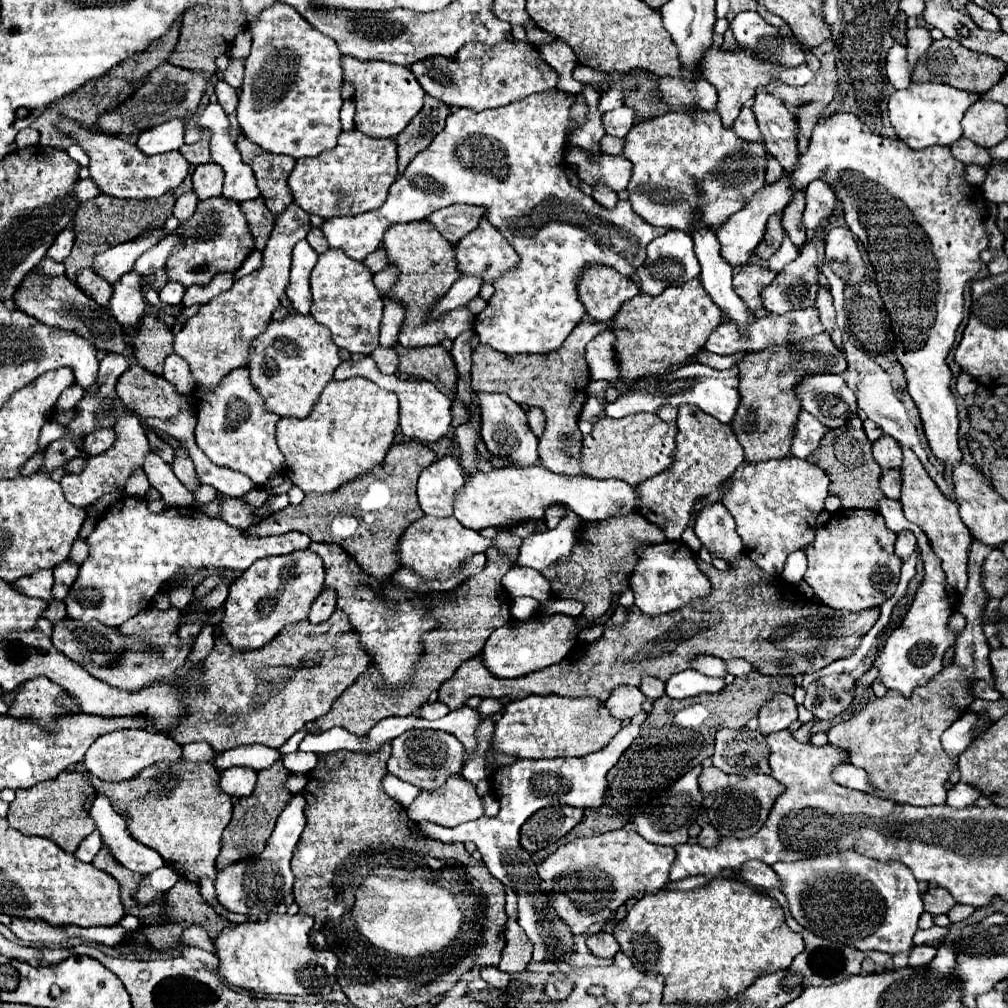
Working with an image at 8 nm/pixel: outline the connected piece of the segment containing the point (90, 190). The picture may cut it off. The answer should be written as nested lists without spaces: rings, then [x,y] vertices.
[[[80,179],[80,181],[76,181],[72,195],[78,203],[82,203],[82,201],[88,201],[88,199],[94,199],[96,195],[100,195],[100,191],[94,187],[92,179]]]

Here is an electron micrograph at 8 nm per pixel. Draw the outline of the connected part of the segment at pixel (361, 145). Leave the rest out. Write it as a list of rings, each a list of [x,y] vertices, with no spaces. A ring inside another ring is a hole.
[[[354,129],[340,133],[338,145],[332,151],[298,159],[288,185],[292,189],[294,201],[306,213],[330,219],[378,209],[386,201],[388,187],[396,179],[396,173],[396,141],[372,139]]]

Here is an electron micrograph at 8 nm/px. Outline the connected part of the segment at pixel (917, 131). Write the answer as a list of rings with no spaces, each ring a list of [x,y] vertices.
[[[910,83],[902,91],[894,91],[888,99],[888,117],[902,139],[912,149],[926,149],[932,145],[950,145],[962,137],[962,117],[976,101],[974,93],[960,91],[944,83]]]

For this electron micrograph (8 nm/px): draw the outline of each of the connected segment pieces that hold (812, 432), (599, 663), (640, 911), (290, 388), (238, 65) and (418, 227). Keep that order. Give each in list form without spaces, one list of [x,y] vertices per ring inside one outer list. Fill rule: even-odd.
[[[802,411],[800,419],[798,419],[798,425],[796,425],[792,455],[800,457],[800,459],[806,459],[810,455],[810,451],[814,451],[818,447],[824,433],[826,433],[826,427],[820,425],[810,413]]]
[[[740,553],[734,563],[728,565],[726,571],[716,569],[712,563],[696,559],[700,571],[710,579],[712,589],[706,597],[694,599],[692,603],[658,617],[650,617],[638,611],[636,605],[626,607],[626,623],[620,627],[606,627],[602,637],[594,643],[576,643],[576,647],[560,661],[558,665],[550,665],[546,669],[540,669],[532,675],[526,675],[524,679],[496,679],[494,675],[488,675],[486,667],[480,663],[480,657],[474,657],[458,667],[458,671],[440,687],[438,701],[446,703],[450,709],[458,709],[464,705],[470,697],[510,697],[512,701],[524,699],[528,695],[560,695],[560,697],[596,697],[600,701],[606,701],[616,685],[640,685],[640,679],[646,675],[658,677],[666,681],[670,675],[684,671],[690,667],[690,659],[696,655],[714,655],[720,659],[732,659],[740,657],[754,665],[756,671],[762,675],[804,675],[814,673],[828,663],[836,659],[846,659],[854,653],[854,649],[860,645],[860,639],[874,627],[874,623],[880,617],[880,607],[872,607],[860,613],[852,611],[838,611],[822,603],[802,603],[800,593],[778,575],[768,575],[766,571],[760,571],[756,563]]]
[[[716,877],[692,891],[658,891],[656,895],[644,895],[636,901],[628,915],[616,923],[612,935],[636,969],[664,975],[664,1003],[706,1005],[734,997],[750,987],[758,977],[786,969],[792,959],[804,951],[802,937],[790,931],[784,921],[784,911],[776,899],[756,887],[724,877]]]
[[[292,313],[280,321],[270,321],[268,329],[254,339],[246,367],[254,389],[260,393],[270,413],[304,419],[310,415],[324,387],[334,379],[338,363],[338,345],[328,327],[316,323],[312,315]]]
[[[230,57],[230,63],[228,63],[226,71],[222,73],[222,79],[228,85],[232,85],[234,89],[240,89],[242,79],[244,79],[244,61],[242,59],[236,59],[236,57]]]
[[[426,219],[414,223],[396,223],[384,233],[382,247],[388,255],[388,265],[398,269],[398,279],[384,297],[406,307],[406,317],[398,337],[404,347],[440,345],[444,339],[456,339],[460,333],[474,327],[474,315],[466,307],[446,311],[438,319],[430,317],[430,311],[436,307],[440,297],[444,297],[444,293],[460,277],[454,245],[446,241],[432,223],[428,223]]]

